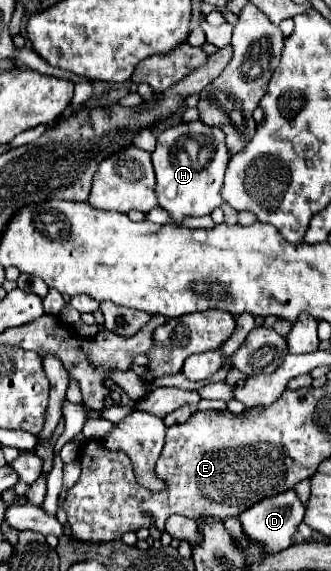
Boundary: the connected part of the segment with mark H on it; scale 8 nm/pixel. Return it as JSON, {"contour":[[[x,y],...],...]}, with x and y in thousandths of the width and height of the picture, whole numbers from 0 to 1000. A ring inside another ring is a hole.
{"contour":[[[541,215],[529,222],[498,226],[474,240],[474,257],[462,264],[462,292],[468,292],[468,342],[480,363],[498,366],[529,391],[547,391],[565,380],[631,377],[650,363],[674,356],[668,331],[674,310],[692,285],[692,268],[680,257],[674,229],[662,222],[625,222],[613,215]],[[565,254],[595,254],[589,264],[565,261]]]}

